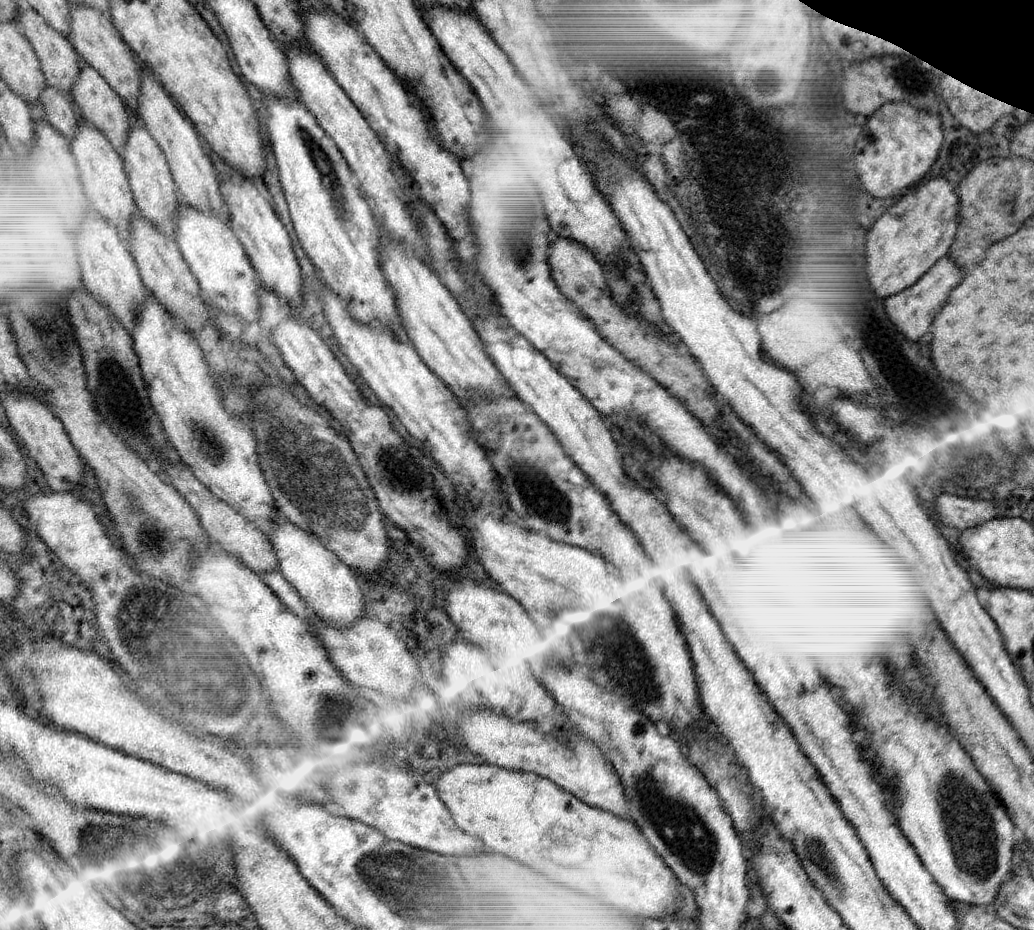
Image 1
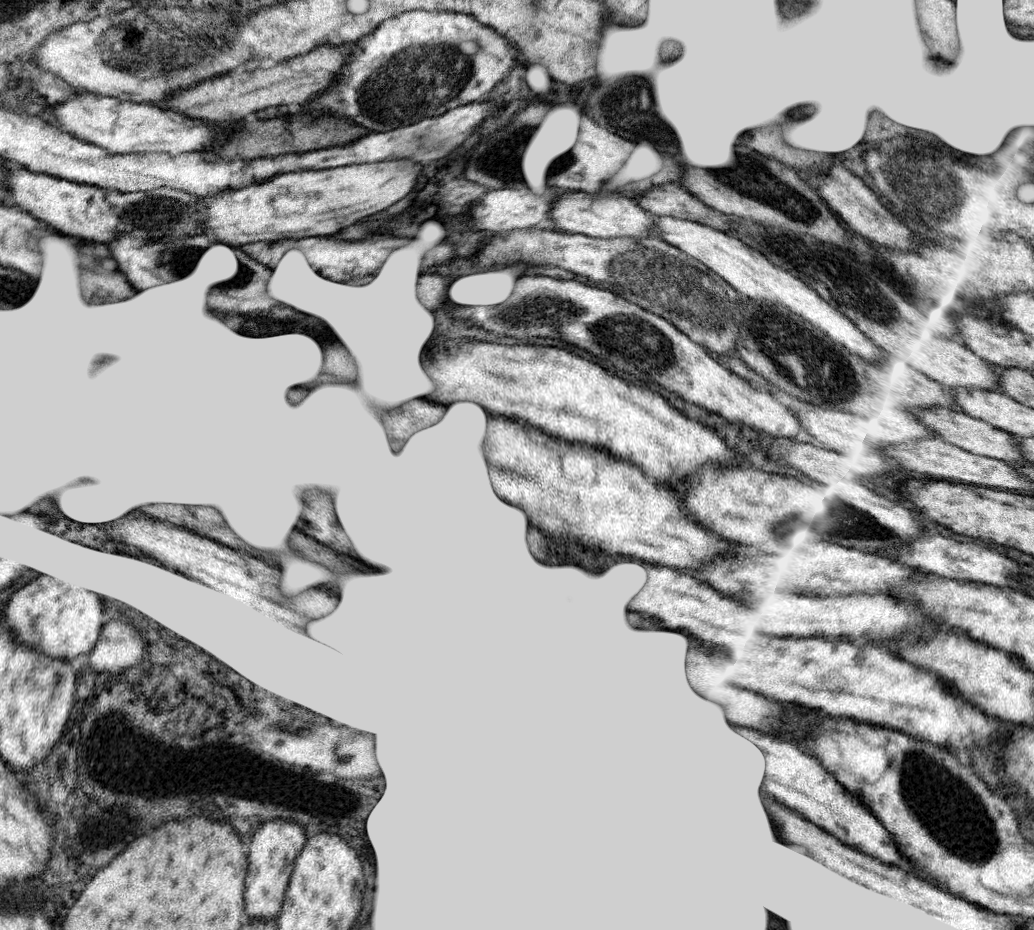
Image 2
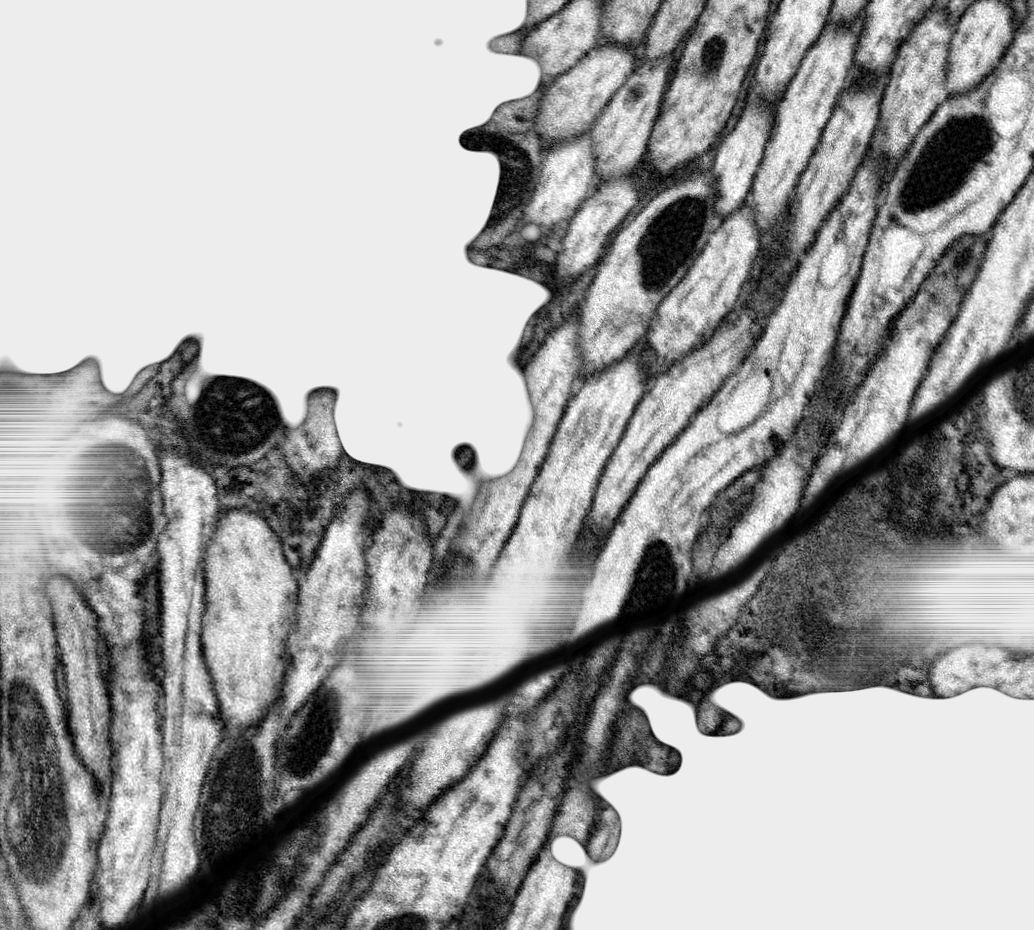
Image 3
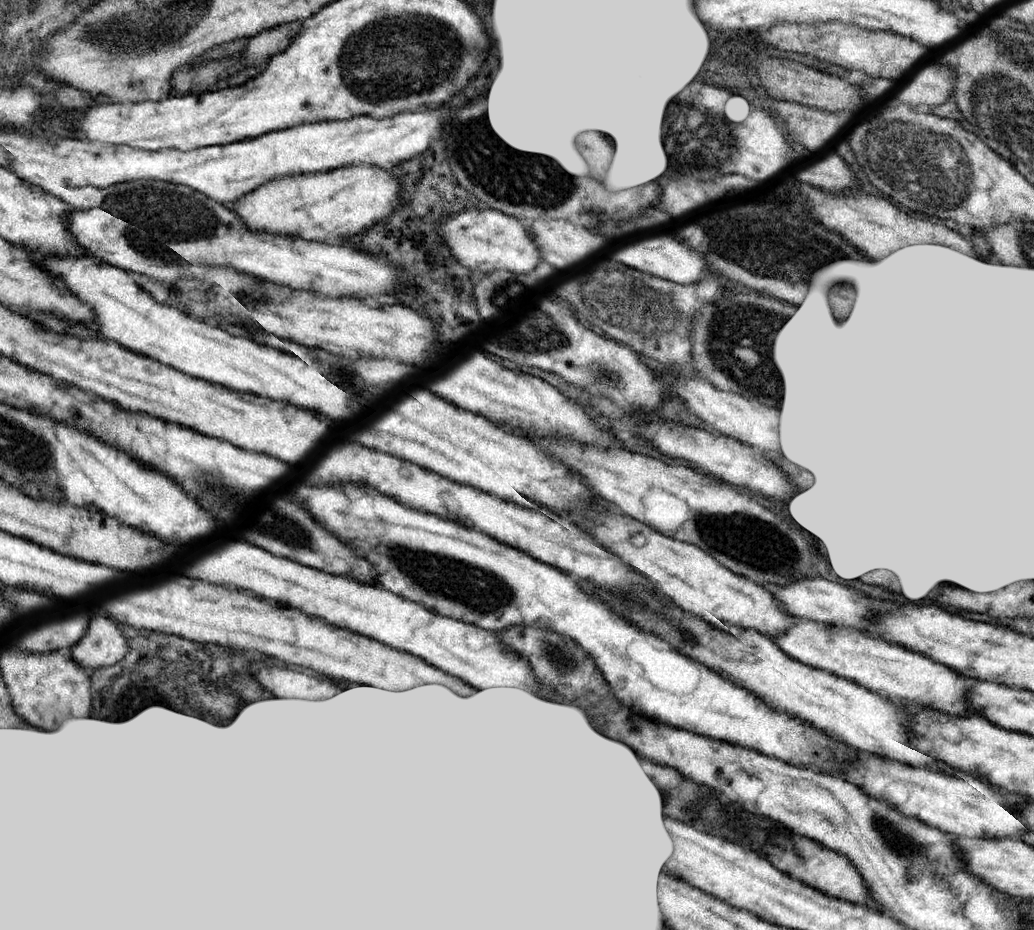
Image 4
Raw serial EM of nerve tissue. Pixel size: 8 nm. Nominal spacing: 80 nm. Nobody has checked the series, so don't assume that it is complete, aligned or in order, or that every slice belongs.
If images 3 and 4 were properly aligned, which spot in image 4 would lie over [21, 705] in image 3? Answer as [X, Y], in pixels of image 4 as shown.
[192, 8]

